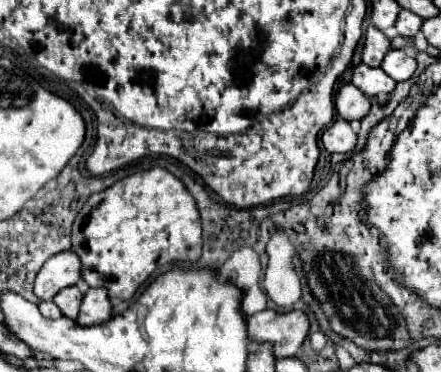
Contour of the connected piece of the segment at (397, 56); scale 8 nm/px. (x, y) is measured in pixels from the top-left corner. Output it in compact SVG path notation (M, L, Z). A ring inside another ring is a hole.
M391 48L383 62L381 62L381 68L395 80L395 82L401 82L401 80L409 80L413 76L413 72L417 70L417 60L413 56L407 56L405 50L397 50L397 48Z

